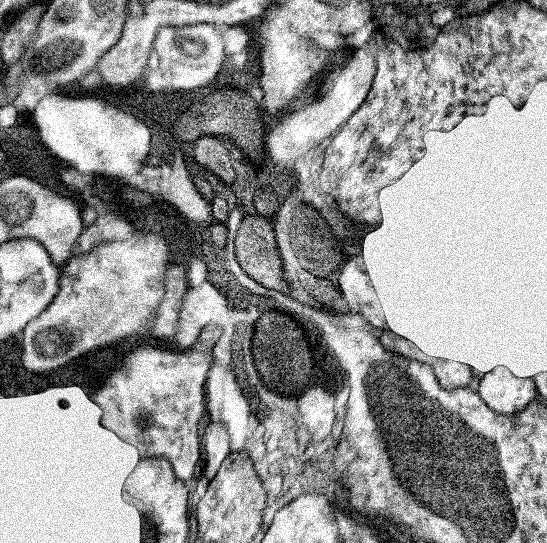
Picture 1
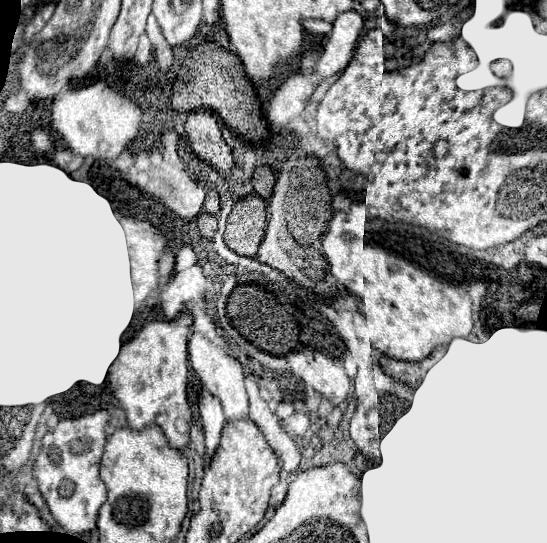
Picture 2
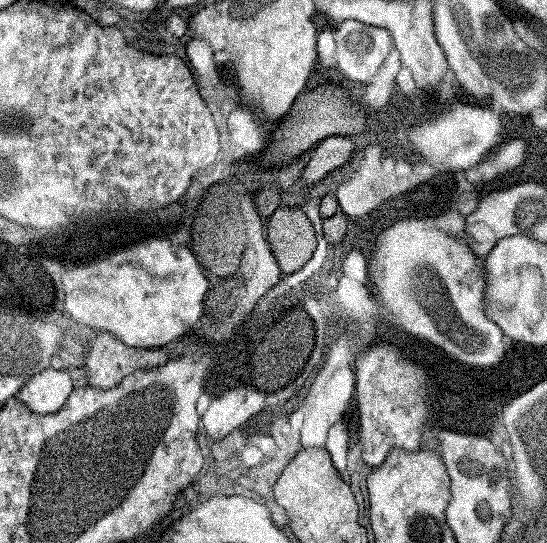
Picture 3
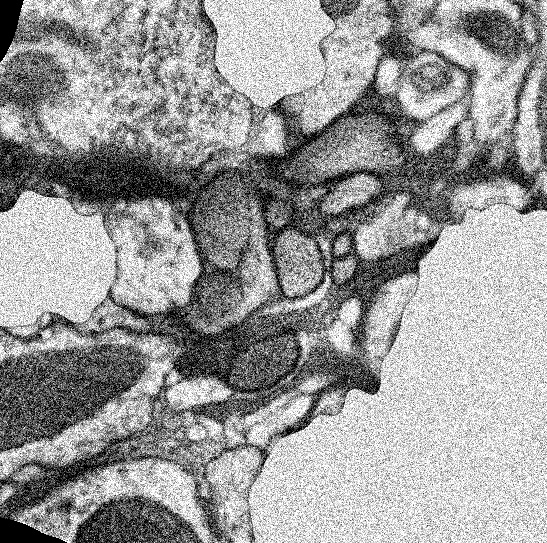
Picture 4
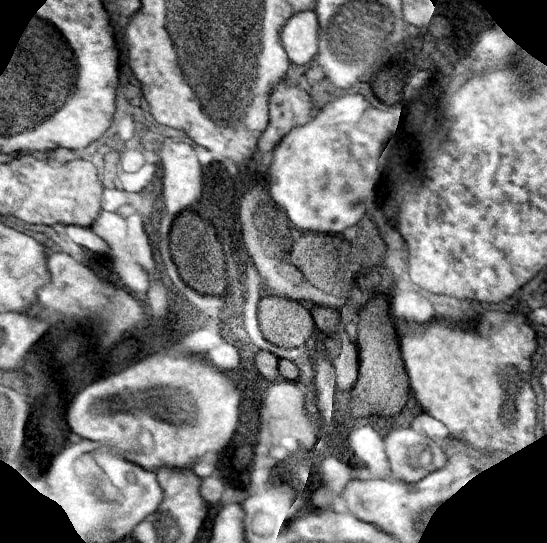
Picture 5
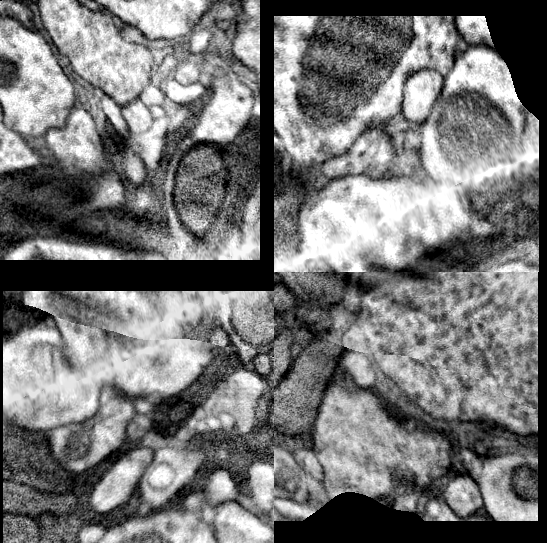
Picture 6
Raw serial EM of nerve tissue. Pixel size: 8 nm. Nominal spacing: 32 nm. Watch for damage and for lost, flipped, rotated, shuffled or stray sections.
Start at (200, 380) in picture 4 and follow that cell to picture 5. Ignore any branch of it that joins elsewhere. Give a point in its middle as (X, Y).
(180, 189)

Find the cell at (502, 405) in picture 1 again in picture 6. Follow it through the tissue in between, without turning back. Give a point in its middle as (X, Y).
(418, 91)

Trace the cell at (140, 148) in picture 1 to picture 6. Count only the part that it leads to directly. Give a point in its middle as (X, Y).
(171, 470)

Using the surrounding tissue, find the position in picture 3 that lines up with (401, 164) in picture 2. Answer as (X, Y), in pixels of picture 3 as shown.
(121, 154)

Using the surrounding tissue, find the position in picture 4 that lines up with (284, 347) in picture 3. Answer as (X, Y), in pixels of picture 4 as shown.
(264, 361)

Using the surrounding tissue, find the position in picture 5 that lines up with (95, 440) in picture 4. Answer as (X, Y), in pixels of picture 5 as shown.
(149, 68)

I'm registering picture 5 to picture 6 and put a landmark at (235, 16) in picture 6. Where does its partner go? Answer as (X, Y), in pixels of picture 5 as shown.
(138, 90)

